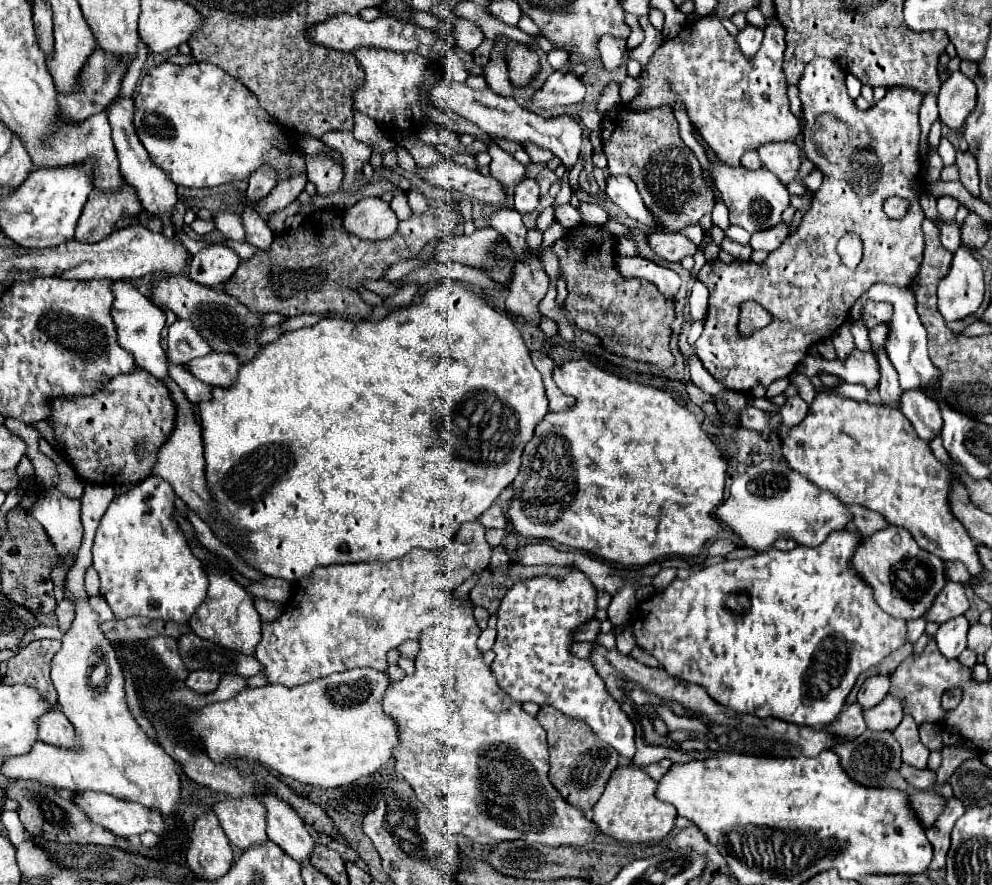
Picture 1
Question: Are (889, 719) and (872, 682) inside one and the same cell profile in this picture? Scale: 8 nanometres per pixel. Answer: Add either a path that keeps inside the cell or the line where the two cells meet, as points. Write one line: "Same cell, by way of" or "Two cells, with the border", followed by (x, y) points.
Two cells, with the border (864, 710), (879, 704), (889, 693)

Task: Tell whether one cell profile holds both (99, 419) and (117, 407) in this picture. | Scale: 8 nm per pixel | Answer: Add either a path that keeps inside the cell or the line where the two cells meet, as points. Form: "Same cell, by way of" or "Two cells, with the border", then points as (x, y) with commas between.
Same cell, by way of (110, 415)

